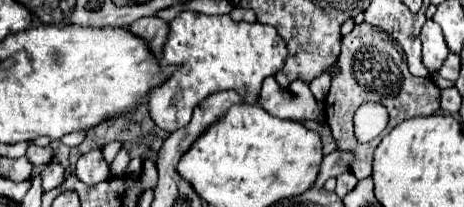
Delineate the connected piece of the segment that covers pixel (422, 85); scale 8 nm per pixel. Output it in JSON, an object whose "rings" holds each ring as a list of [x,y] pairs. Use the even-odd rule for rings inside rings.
{"rings":[[[368,23],[356,25],[354,31],[342,39],[342,53],[338,57],[338,67],[340,67],[340,73],[332,79],[332,87],[326,95],[326,123],[330,123],[330,131],[336,141],[338,151],[348,151],[354,155],[354,161],[350,163],[352,175],[356,179],[366,179],[372,173],[372,153],[384,135],[368,143],[358,143],[352,131],[354,111],[362,103],[368,103],[368,101],[382,103],[390,113],[390,123],[386,127],[386,133],[388,133],[398,123],[410,117],[432,115],[434,111],[438,111],[440,109],[440,89],[430,79],[414,77],[408,71],[404,53],[392,43],[392,39],[384,31]]]}

